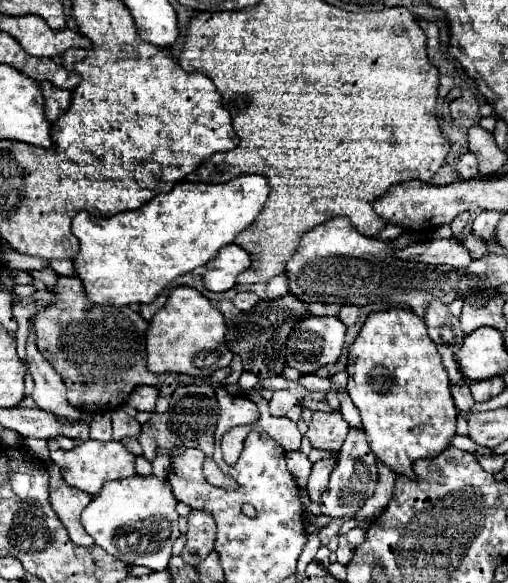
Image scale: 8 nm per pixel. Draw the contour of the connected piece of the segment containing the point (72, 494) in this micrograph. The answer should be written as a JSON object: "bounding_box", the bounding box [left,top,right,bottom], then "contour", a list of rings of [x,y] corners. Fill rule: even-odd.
{"bounding_box":[46,462,92,546],"contour":[[[48,462],[46,468],[50,472],[50,504],[54,512],[62,520],[72,542],[80,546],[92,546],[92,536],[88,536],[86,530],[80,526],[80,514],[90,504],[92,496],[68,486],[60,474],[60,468],[54,462]]]}

